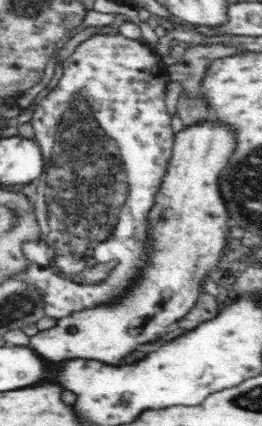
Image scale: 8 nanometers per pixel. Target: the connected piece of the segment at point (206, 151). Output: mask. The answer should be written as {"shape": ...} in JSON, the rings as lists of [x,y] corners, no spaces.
{"shape":[[[198,122],[186,126],[175,134],[172,144],[172,157],[166,168],[166,176],[162,178],[162,186],[154,196],[154,206],[146,216],[148,221],[148,242],[146,242],[146,262],[144,268],[134,278],[134,284],[120,296],[120,300],[106,308],[86,308],[80,312],[72,312],[70,316],[57,319],[56,328],[46,332],[38,332],[32,336],[30,346],[44,360],[54,366],[60,366],[68,358],[86,358],[100,360],[106,364],[122,364],[122,358],[134,352],[140,344],[154,342],[162,336],[164,328],[176,320],[180,320],[196,304],[200,289],[204,286],[204,278],[212,274],[216,265],[223,266],[218,260],[224,256],[222,251],[227,240],[228,210],[218,190],[218,174],[226,166],[230,154],[234,152],[234,134],[216,124],[216,122]]]}

